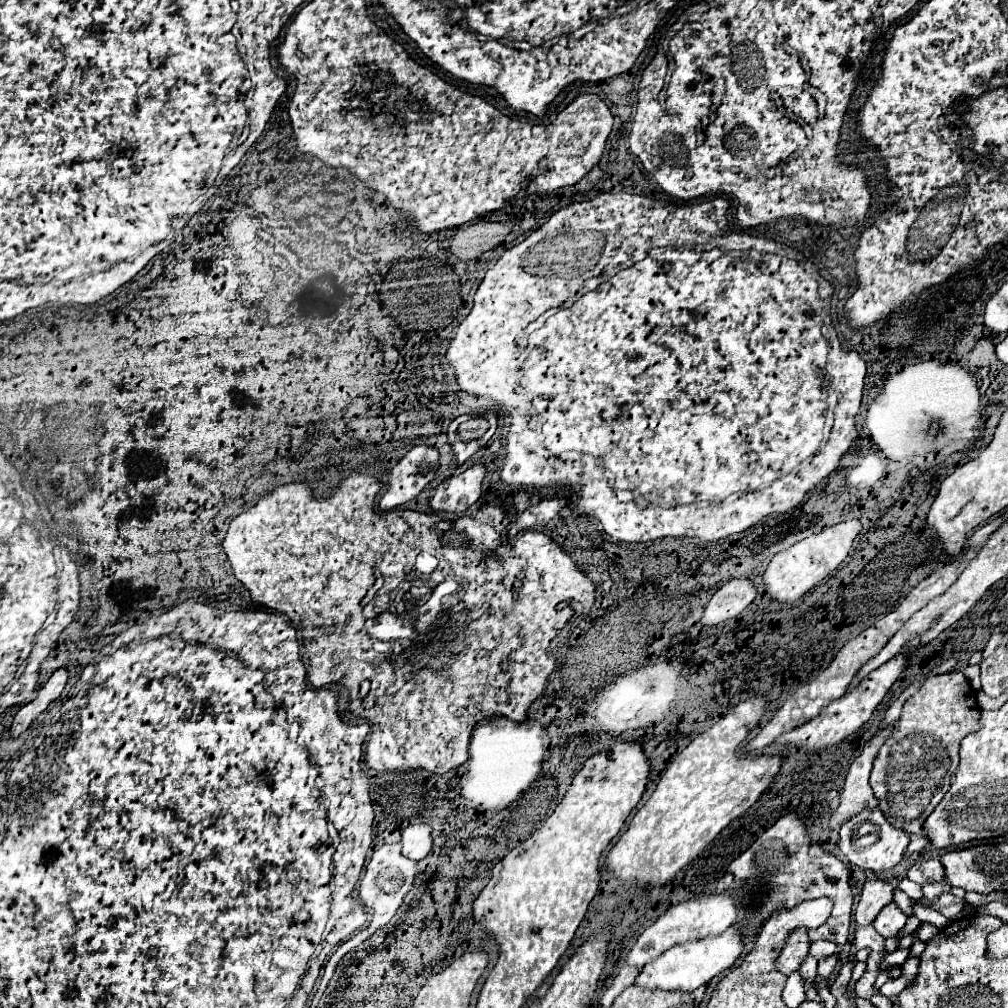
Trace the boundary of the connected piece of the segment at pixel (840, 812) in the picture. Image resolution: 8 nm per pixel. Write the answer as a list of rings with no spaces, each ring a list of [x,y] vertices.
[[[889,724],[887,728],[881,728],[863,748],[861,756],[857,760],[853,760],[847,778],[845,778],[845,786],[841,792],[841,804],[839,808],[833,812],[831,816],[831,830],[837,832],[841,828],[841,824],[845,820],[849,820],[849,816],[859,814],[863,808],[875,808],[877,800],[873,796],[873,790],[869,786],[869,774],[873,768],[873,760],[879,752],[879,748],[885,744],[887,738],[891,738],[895,730],[895,724]]]

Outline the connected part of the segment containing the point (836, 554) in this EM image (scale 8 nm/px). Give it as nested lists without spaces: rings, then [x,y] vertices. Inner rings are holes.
[[[849,520],[849,522],[841,522],[835,524],[831,528],[825,528],[819,534],[813,534],[781,552],[777,552],[765,574],[763,574],[763,588],[765,592],[781,604],[793,604],[797,602],[805,592],[809,592],[817,582],[821,582],[825,576],[829,576],[849,554],[851,544],[855,540],[855,536],[861,532],[861,524],[859,520]]]

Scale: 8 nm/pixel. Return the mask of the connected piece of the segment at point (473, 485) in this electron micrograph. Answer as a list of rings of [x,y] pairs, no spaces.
[[[481,464],[441,482],[429,498],[429,508],[435,514],[461,514],[481,498],[481,482],[485,468]]]

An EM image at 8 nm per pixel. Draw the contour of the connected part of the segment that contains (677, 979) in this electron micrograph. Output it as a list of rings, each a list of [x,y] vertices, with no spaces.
[[[731,926],[727,932],[719,936],[709,936],[707,940],[695,940],[691,944],[677,944],[675,948],[669,948],[659,956],[659,960],[653,960],[651,964],[645,964],[641,974],[635,978],[633,986],[639,988],[659,988],[667,992],[693,992],[695,988],[707,984],[713,976],[721,974],[725,968],[729,968],[737,956],[743,952],[743,942],[741,942],[741,928]]]

